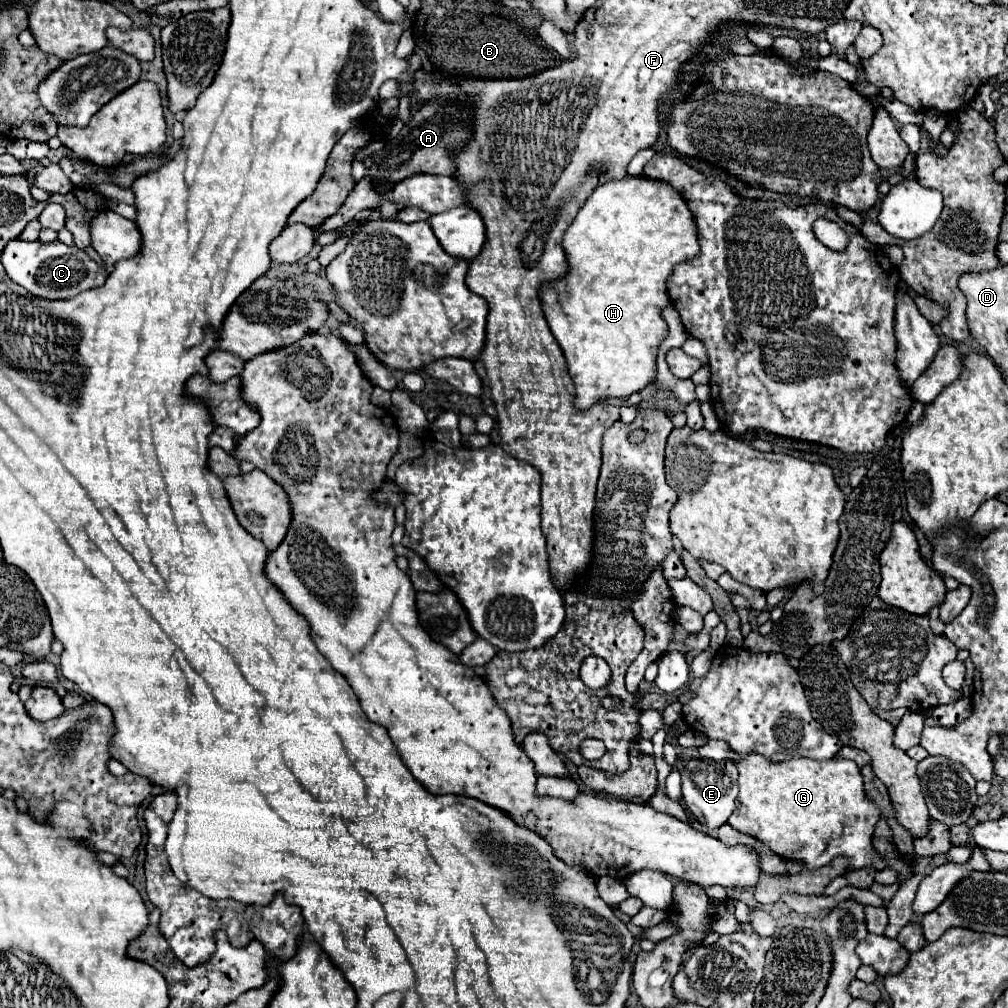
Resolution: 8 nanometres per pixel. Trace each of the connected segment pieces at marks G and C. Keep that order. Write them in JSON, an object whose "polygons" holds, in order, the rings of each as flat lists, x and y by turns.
{"polygons":[[[709,741,707,745,699,747,702,759,721,761,727,758,728,753,738,756,734,765,739,769,739,797,737,797,737,809,729,817,729,825,745,835,751,835,765,843,775,855,807,863,807,869,819,869,825,867,831,859,843,855,851,859,855,869,861,867,873,867,877,871,885,869,883,859,877,855,877,851,871,845,875,825,881,817,881,811,873,801,867,799,863,791,863,777,859,767,849,759,829,759,829,761,813,761,805,757,795,757,793,761,785,763,771,763,761,755,743,755,729,749,723,741]],[[13,239,3,251,1,263,5,265,7,275,29,293,43,299,69,299,87,289,99,287,107,279,107,271,97,265,89,255,77,247,63,245,61,241,41,243,41,241,21,241]]]}

